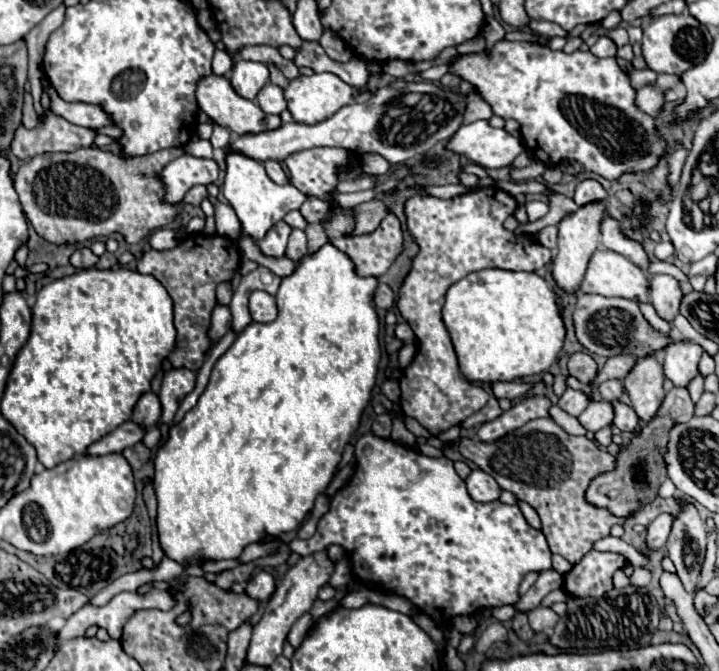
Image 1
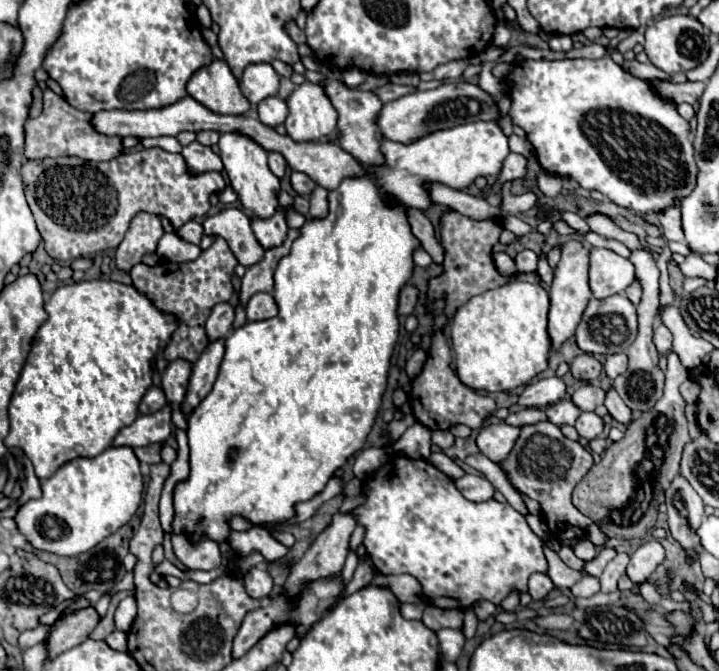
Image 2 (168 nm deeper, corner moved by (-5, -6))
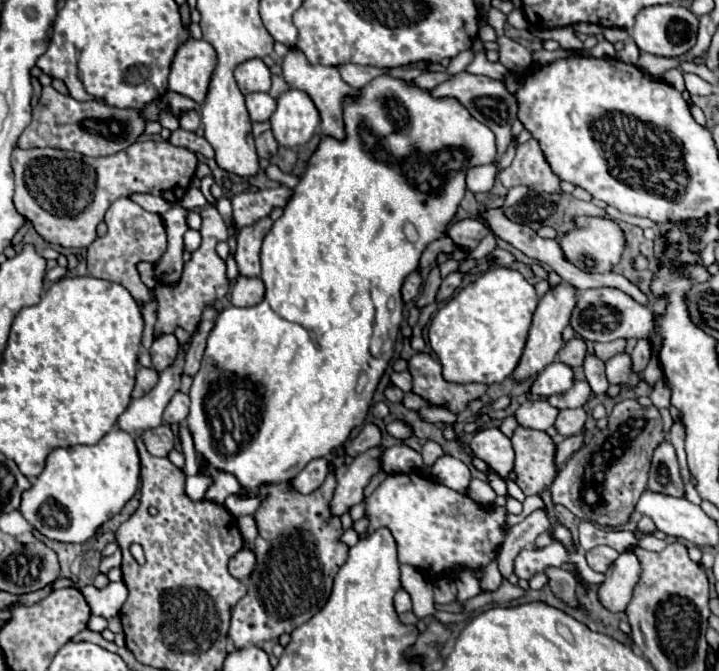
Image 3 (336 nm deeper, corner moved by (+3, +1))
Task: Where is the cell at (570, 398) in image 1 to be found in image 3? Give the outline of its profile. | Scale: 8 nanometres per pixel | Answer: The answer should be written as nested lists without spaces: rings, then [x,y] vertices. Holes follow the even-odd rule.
[[[527,399],[521,403],[521,407],[515,411],[517,423],[529,429],[549,429],[555,425],[555,417],[559,415],[559,409],[553,405],[547,405],[547,399]]]

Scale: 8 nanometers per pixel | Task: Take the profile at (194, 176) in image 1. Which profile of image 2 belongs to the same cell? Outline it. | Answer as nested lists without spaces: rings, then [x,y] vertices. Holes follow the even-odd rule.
[[[197,140],[183,146],[183,158],[187,160],[187,166],[191,168],[191,172],[209,172],[209,170],[223,170],[223,162],[221,158],[209,148],[199,144]]]

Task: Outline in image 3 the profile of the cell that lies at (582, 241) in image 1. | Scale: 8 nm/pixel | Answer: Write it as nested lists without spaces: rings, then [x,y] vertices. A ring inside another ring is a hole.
[[[559,283],[557,287],[551,287],[541,297],[541,301],[537,305],[537,311],[533,313],[533,325],[531,325],[531,331],[529,331],[529,339],[527,339],[523,357],[521,357],[521,361],[519,361],[519,365],[513,373],[517,381],[523,381],[527,377],[533,377],[533,375],[541,373],[549,363],[553,363],[557,359],[557,353],[563,347],[561,333],[569,325],[569,317],[571,317],[571,311],[573,311],[575,303],[577,303],[577,295],[575,295],[575,287],[571,283]]]

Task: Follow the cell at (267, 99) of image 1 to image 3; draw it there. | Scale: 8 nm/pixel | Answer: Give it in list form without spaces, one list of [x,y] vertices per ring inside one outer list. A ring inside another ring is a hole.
[[[249,93],[245,95],[245,101],[251,121],[267,121],[277,109],[277,103],[269,93]]]

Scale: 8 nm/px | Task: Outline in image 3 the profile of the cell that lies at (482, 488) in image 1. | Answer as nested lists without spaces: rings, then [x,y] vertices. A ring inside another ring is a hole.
[[[443,455],[441,459],[437,459],[437,463],[431,469],[431,475],[435,477],[435,481],[461,493],[465,493],[467,485],[471,483],[469,467],[451,455]]]

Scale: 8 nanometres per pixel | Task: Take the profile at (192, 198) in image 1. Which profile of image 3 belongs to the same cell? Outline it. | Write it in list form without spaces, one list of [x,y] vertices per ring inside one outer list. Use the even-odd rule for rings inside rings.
[[[137,141],[109,157],[85,157],[61,149],[15,149],[11,159],[15,171],[15,209],[25,215],[35,231],[53,245],[81,249],[97,237],[97,225],[119,197],[151,193],[165,197],[173,191],[173,203],[181,201],[199,159],[193,151],[175,147],[169,141]]]

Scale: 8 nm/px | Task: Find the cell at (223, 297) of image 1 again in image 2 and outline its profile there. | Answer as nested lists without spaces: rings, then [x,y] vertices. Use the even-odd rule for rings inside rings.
[[[221,302],[211,310],[211,316],[205,322],[205,332],[207,332],[207,340],[215,342],[215,340],[223,340],[229,336],[231,328],[233,328],[233,318],[235,318],[235,310],[231,304]]]

